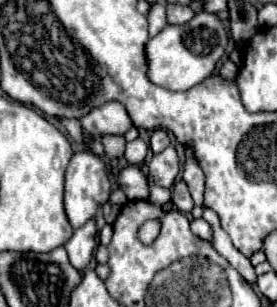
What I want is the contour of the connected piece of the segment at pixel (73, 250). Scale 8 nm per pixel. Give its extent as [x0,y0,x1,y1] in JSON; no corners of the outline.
[64,218,98,270]

